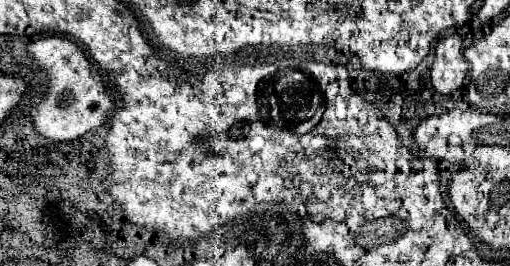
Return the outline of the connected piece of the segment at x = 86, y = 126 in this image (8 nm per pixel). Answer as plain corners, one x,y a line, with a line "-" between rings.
40,38
26,46
26,54
36,60
36,66
48,74
48,92
44,94
40,106
32,110
32,122
38,136
50,142
68,142
84,136
92,128
98,128
108,110
114,108
112,98
108,96
100,74
86,60
82,50
68,38

